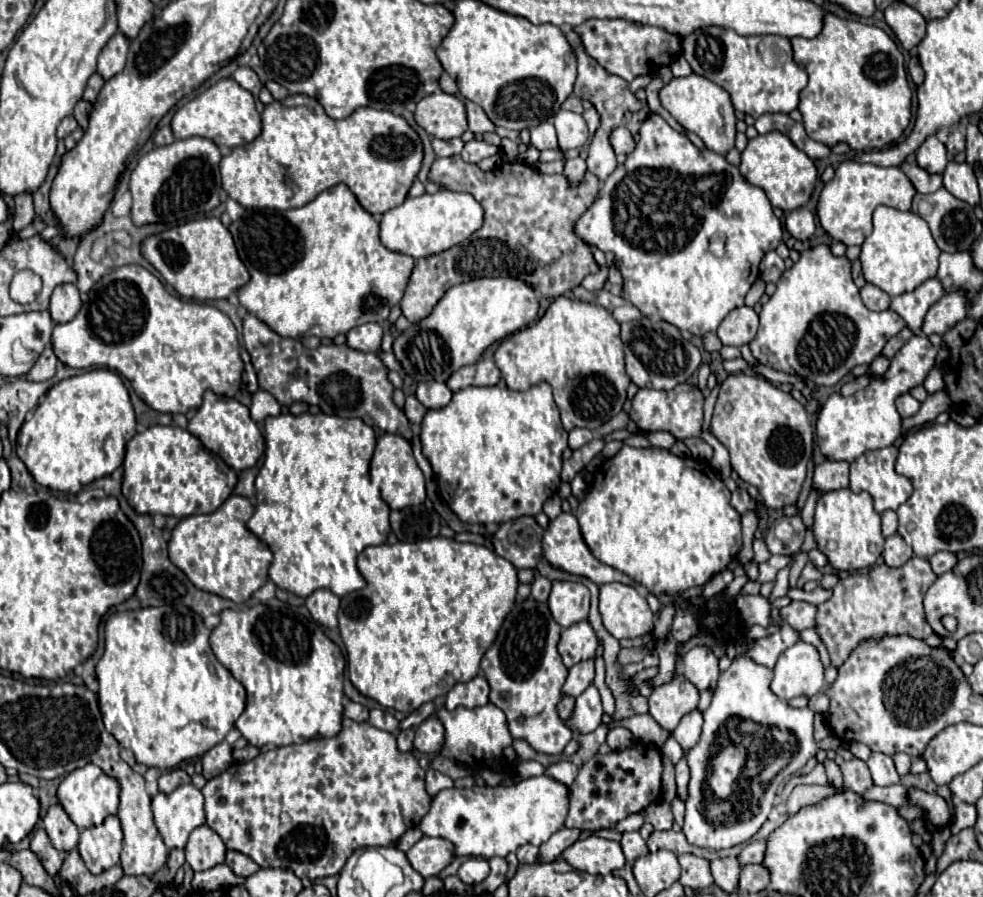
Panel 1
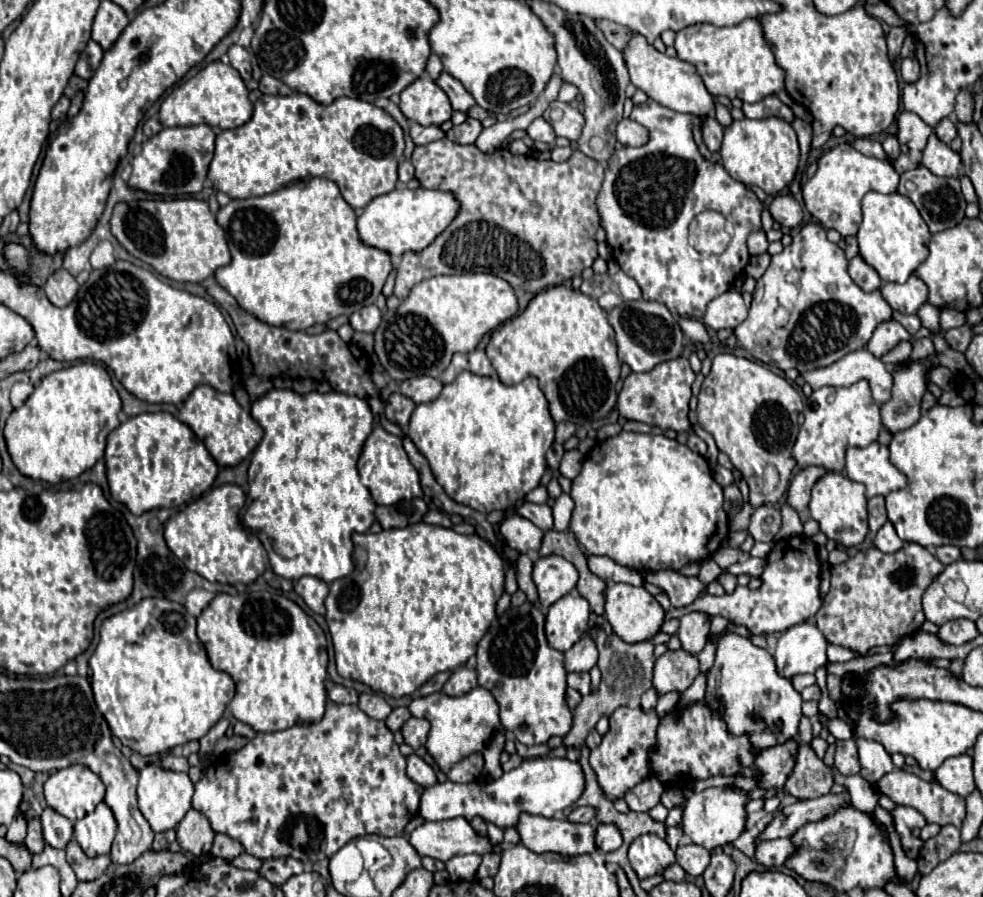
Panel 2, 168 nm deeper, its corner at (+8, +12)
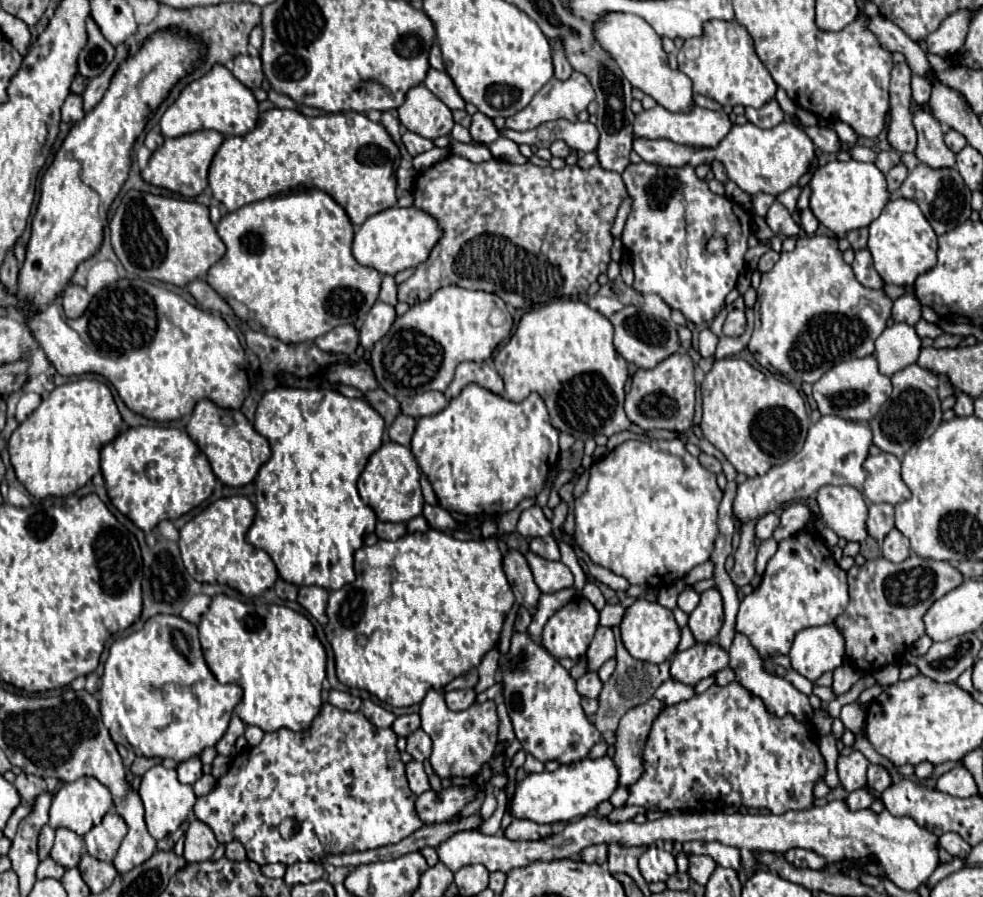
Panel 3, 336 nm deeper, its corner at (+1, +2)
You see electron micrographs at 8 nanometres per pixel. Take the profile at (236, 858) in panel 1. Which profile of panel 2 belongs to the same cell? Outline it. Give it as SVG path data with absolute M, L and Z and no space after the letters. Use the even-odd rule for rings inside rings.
M218 833L218 835L216 835L214 845L212 845L212 849L210 849L210 853L212 853L214 857L222 857L222 859L234 859L234 857L238 857L242 851L244 851L244 847L242 847L238 841L234 841L232 837L224 835L224 833Z

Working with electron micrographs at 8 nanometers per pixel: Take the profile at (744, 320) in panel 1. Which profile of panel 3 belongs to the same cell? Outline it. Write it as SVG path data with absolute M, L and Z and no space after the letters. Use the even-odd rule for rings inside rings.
M731 309L727 319L725 319L725 325L723 325L723 335L739 337L745 333L745 327L747 327L745 311L743 309Z

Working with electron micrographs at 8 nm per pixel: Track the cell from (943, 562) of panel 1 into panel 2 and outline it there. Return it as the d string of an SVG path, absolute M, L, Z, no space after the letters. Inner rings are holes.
M942 545L942 547L936 547L936 557L938 557L944 565L948 565L948 563L952 563L952 561L958 561L958 559L962 557L962 553L960 553L960 549L954 547L954 545Z

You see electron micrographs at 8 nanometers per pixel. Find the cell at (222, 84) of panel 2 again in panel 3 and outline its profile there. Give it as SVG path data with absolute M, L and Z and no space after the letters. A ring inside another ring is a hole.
M215 65L207 75L189 83L177 101L165 111L161 117L161 133L165 137L183 137L201 129L213 129L225 137L245 135L255 129L257 115L257 99L253 93L243 87L243 83L239 83L239 79L235 79L227 67Z

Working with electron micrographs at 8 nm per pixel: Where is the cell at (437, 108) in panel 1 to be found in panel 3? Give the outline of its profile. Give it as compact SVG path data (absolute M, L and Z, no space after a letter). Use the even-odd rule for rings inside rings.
M425 85L413 87L405 97L405 103L397 111L399 111L399 121L409 131L419 133L421 137L427 139L449 135L455 125L451 109Z

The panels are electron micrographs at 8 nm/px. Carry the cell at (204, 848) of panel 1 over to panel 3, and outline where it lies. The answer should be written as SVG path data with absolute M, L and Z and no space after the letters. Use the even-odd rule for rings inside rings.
M191 819L189 829L185 833L185 853L183 853L183 857L189 863L207 861L215 853L217 845L219 843L217 843L213 831L207 825L201 823L199 819Z

